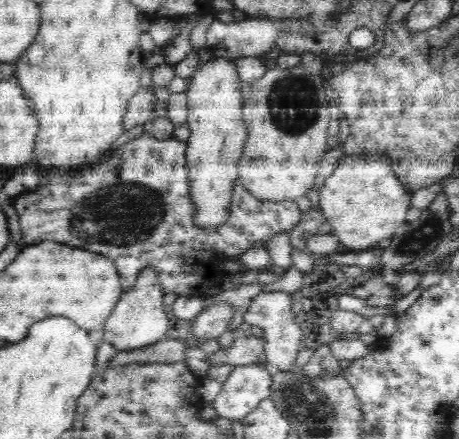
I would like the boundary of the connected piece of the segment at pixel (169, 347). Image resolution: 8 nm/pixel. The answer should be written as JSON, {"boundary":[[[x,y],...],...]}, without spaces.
{"boundary":[[[164,339],[149,347],[135,349],[133,352],[117,352],[108,363],[108,368],[128,364],[149,364],[161,362],[163,364],[185,363],[185,350],[188,349],[183,341]]]}

